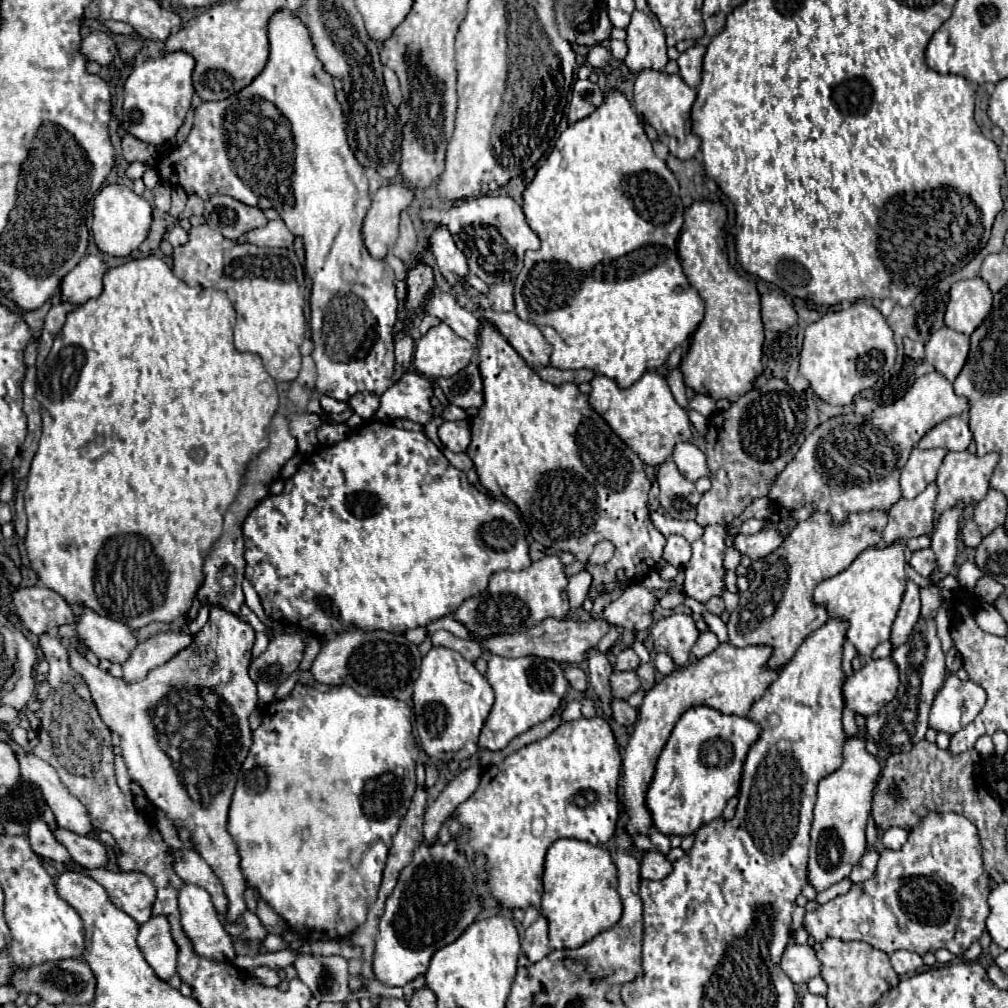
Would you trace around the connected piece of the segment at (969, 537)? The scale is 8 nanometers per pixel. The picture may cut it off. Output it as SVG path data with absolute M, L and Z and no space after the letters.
M967 519L967 521L963 523L963 527L961 527L961 539L963 539L963 543L965 543L967 547L977 547L977 545L981 543L983 537L981 537L975 521Z

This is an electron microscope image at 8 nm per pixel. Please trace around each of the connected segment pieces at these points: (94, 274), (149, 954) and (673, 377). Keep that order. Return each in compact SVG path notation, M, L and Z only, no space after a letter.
M85 255L73 271L61 281L61 301L81 305L103 291L101 277L107 271L107 263L99 255Z
M151 917L145 925L141 925L137 947L159 979L169 981L175 975L179 949L171 937L171 927L165 917Z
M673 369L673 371L669 373L669 387L671 387L671 393L673 393L675 401L677 401L683 409L689 409L687 389L685 389L685 383L683 383L683 377L681 377L679 369Z

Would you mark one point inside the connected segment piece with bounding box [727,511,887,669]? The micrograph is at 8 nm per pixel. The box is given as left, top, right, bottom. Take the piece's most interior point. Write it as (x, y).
(777, 610)

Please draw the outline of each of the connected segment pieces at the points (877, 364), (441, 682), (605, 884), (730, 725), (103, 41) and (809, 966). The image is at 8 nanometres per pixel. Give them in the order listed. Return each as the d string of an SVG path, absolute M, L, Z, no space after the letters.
M865 301L853 303L837 313L825 313L805 329L799 373L809 381L813 393L831 405L851 405L853 397L871 389L895 363L893 331L885 317Z
M433 647L423 657L421 673L413 691L413 709L417 737L429 757L463 761L477 753L479 731L491 711L491 705L493 689L489 681L457 651L447 647Z
M557 839L545 857L541 915L549 921L551 949L577 949L601 931L611 929L621 917L617 893L617 867L607 849L577 839Z
M691 707L687 709L681 719L677 721L671 737L667 739L661 757L655 765L655 775L649 783L647 795L645 795L645 805L651 813L653 825L663 833L663 835L689 835L695 833L699 827L705 823L711 823L713 819L719 819L727 801L737 795L739 791L739 781L741 781L741 767L745 761L745 755L749 747L755 743L759 737L761 729L757 723L753 723L747 717L737 717L737 715L723 715L711 707Z
M91 31L83 37L79 53L87 59L87 61L95 61L99 65L109 65L117 53L115 41L111 39L109 33L105 31Z
M789 943L781 957L781 969L793 983L807 983L811 977L817 977L821 971L821 963L815 951L809 945Z

